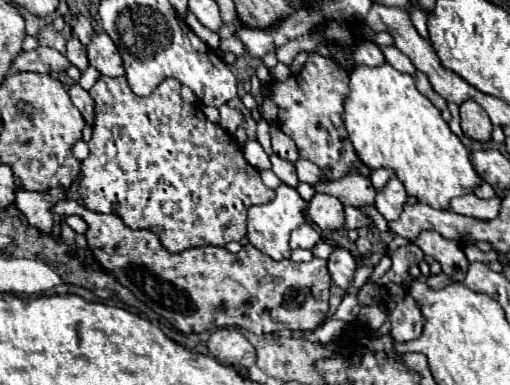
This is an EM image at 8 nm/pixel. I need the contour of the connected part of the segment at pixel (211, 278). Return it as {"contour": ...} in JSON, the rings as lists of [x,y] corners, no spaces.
{"contour":[[[60,201],[52,207],[52,213],[80,215],[88,223],[86,241],[94,259],[182,333],[202,333],[218,327],[242,327],[254,335],[282,329],[306,331],[316,329],[328,317],[330,273],[324,259],[308,263],[274,261],[254,245],[242,247],[240,253],[230,253],[224,247],[170,253],[162,247],[158,235],[146,229],[130,229],[116,215],[88,211],[76,201]]]}

